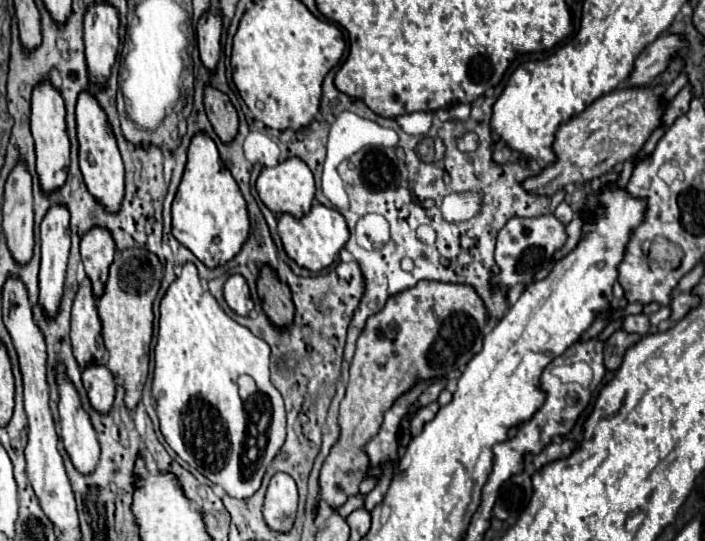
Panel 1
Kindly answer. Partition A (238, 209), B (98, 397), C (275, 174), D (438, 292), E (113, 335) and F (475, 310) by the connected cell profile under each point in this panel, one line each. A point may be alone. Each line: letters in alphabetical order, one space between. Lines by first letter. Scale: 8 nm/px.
A
B
C
D F
E

